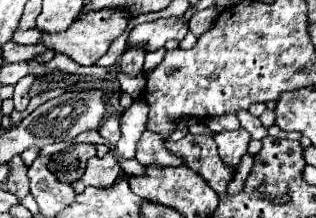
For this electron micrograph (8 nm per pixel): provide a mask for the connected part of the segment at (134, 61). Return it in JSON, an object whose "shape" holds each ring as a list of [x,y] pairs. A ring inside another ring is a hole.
{"shape":[[[138,44],[136,48],[126,48],[126,52],[120,58],[120,68],[124,74],[140,74],[142,72],[142,64],[144,64],[144,44]]]}

